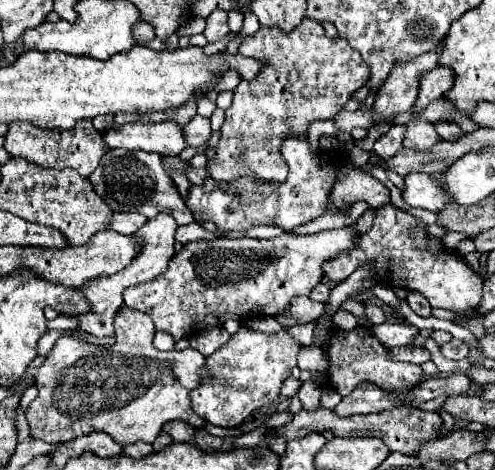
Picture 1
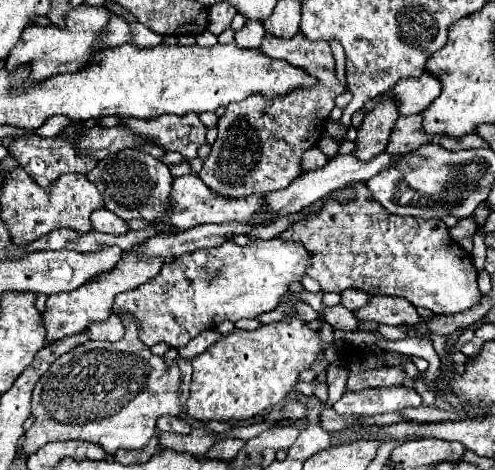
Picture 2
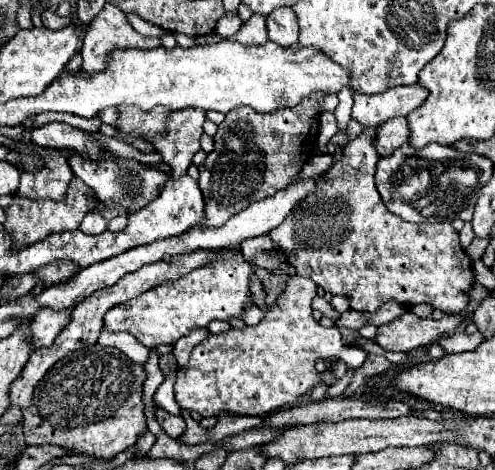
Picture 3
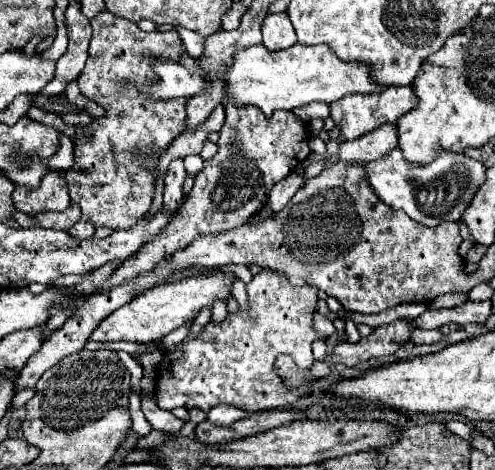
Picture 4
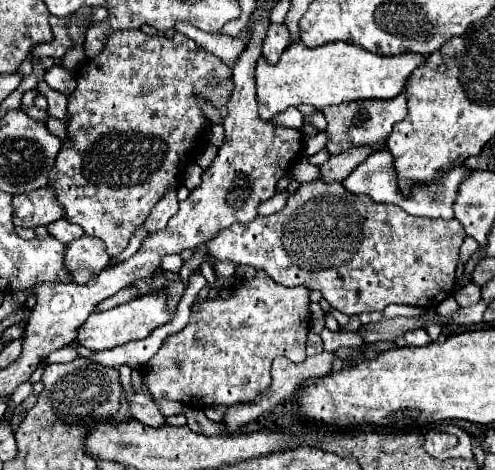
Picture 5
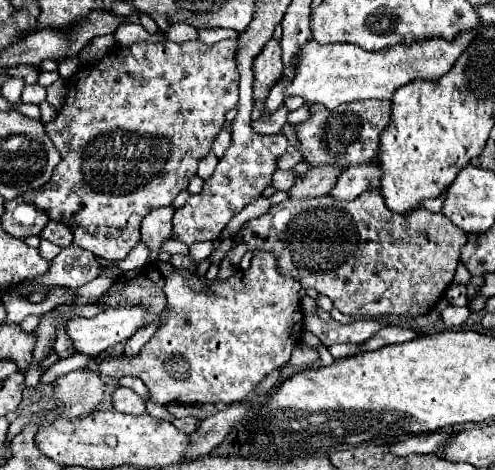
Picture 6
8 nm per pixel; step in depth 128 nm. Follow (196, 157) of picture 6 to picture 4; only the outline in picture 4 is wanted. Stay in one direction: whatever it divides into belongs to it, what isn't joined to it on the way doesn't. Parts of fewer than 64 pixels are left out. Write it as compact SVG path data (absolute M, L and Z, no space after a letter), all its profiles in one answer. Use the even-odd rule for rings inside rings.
M106 10L92 18L92 28L94 34L90 40L90 56L78 76L78 86L82 96L94 100L100 108L106 110L106 114L102 118L94 118L88 126L78 126L82 134L74 140L74 166L66 170L64 180L70 190L70 200L82 210L82 220L94 224L96 228L106 226L110 230L130 230L150 210L158 160L174 142L174 138L184 132L188 104L188 98L152 100L150 96L140 92L140 86L154 84L158 80L150 64L152 58L180 62L182 54L186 54L186 48L178 32L142 32L134 22L128 22Z

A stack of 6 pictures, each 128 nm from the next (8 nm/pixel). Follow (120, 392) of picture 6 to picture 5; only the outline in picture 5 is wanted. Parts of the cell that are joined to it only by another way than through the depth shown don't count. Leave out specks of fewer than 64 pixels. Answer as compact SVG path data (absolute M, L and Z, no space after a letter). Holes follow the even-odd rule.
M148 390L144 394L132 394L128 398L128 406L130 406L132 418L136 418L138 422L142 422L146 426L164 426L166 424L158 406L152 402Z

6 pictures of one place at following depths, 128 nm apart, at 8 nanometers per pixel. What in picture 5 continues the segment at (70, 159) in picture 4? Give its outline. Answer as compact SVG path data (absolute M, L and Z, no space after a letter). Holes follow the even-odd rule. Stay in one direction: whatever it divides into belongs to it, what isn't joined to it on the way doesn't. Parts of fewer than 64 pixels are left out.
M48 116L48 118L44 120L44 124L46 124L46 128L48 128L54 136L58 136L60 140L66 140L66 126L64 126L64 122L62 122L62 120Z

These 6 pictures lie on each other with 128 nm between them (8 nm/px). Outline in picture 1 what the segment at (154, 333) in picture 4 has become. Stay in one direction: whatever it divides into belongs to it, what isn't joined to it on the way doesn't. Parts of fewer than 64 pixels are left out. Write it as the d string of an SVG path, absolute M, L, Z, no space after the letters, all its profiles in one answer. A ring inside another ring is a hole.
M340 228L340 230L326 230L310 236L296 236L296 234L280 234L272 240L258 240L258 238L214 238L214 240L198 240L188 242L180 250L180 254L172 256L168 262L168 270L160 274L156 280L132 286L124 290L124 304L134 310L146 312L154 328L160 332L168 332L174 342L180 338L190 338L198 334L206 326L222 326L228 318L246 322L250 318L260 316L274 316L278 312L284 312L290 306L290 300L294 296L308 296L310 290L322 280L322 264L336 256L342 250L348 250L358 232L356 228Z

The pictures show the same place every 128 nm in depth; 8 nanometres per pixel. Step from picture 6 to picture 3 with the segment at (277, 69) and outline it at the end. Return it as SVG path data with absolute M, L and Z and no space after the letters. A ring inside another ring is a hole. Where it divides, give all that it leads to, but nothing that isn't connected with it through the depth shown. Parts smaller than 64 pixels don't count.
M276 8L266 18L268 38L282 48L290 48L294 42L298 42L298 24L296 14L290 8Z

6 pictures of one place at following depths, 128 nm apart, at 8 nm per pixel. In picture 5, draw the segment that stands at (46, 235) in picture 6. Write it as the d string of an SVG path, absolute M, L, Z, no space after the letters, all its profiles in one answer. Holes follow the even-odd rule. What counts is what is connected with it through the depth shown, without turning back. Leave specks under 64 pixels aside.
M64 218L48 224L46 228L48 228L48 234L50 234L52 238L60 240L62 244L70 244L72 240L76 240L76 238L82 236L80 228L76 228L76 224L68 224L68 220L64 220Z

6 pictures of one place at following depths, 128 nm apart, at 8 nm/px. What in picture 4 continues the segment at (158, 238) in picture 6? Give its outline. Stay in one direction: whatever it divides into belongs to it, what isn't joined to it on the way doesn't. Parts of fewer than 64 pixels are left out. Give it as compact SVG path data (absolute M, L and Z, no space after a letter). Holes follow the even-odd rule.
M182 158L172 160L164 178L164 210L168 214L174 214L180 208L180 200L182 200L182 182L186 178L186 170L182 164Z

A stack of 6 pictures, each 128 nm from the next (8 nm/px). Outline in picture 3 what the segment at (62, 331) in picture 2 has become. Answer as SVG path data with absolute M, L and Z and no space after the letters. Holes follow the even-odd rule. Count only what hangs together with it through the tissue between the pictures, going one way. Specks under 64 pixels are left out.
M50 308L40 310L34 316L34 320L30 322L28 340L32 342L32 350L38 350L42 346L52 344L52 340L56 338L56 334L68 324L70 312L72 312L72 308L70 310L60 310L60 312L54 312Z

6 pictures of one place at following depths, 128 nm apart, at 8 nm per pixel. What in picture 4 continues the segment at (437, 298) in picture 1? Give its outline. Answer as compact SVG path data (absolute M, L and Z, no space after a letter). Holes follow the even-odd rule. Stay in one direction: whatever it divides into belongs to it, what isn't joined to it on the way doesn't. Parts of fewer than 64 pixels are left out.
M336 162L330 168L324 168L316 178L308 180L294 198L282 208L280 212L272 214L268 220L262 220L258 224L244 224L234 230L226 230L222 234L208 234L194 240L188 248L178 250L172 260L164 260L156 270L130 280L128 284L122 284L118 288L112 288L112 292L106 294L94 294L86 300L84 306L76 310L76 314L60 328L56 330L42 348L28 358L28 364L20 370L20 378L16 382L18 388L32 388L36 386L38 378L50 370L56 362L60 362L64 356L80 352L84 344L88 342L88 336L94 332L94 328L114 310L128 304L136 294L152 288L154 284L162 282L166 276L176 274L180 270L186 270L194 264L202 264L208 268L220 268L226 264L258 264L260 268L274 270L284 274L290 284L294 286L316 286L318 290L324 290L328 296L334 296L344 310L348 312L360 312L360 314L378 314L392 306L404 304L404 302L422 302L430 304L436 296L448 294L448 292L470 292L474 286L472 278L464 272L464 262L458 254L460 246L460 232L458 222L444 222L436 228L428 228L420 222L414 222L404 210L388 208L384 202L376 200L376 194L368 184L364 184L364 164L344 164Z

